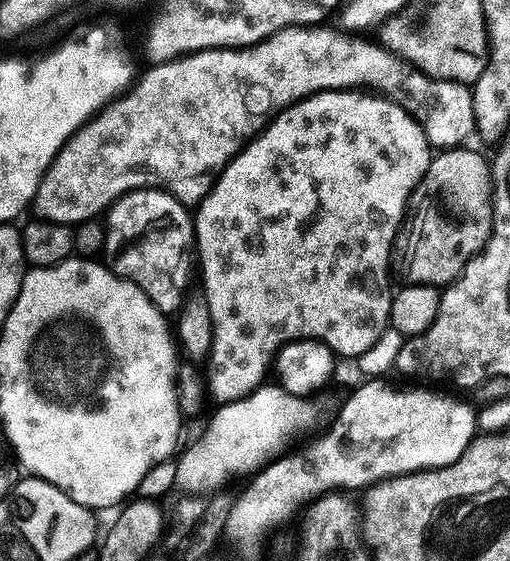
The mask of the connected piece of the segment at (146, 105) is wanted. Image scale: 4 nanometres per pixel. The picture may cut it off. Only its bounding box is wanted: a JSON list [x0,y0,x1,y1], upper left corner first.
[32,25,475,225]

